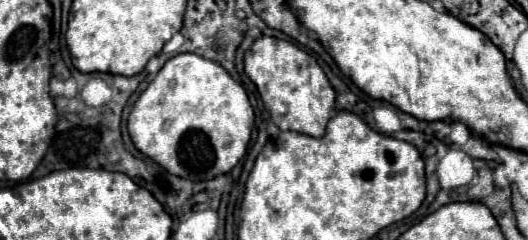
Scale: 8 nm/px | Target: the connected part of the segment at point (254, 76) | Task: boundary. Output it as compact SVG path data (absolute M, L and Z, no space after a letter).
M259 37L245 53L245 73L257 85L265 109L281 131L297 131L311 137L325 135L327 121L335 111L335 91L313 55L291 41Z

